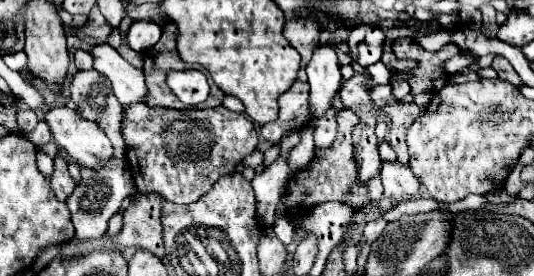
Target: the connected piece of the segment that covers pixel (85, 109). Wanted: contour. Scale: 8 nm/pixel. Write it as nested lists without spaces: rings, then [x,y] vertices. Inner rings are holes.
[[[84,70],[74,74],[70,90],[72,102],[78,104],[78,114],[102,124],[102,130],[113,145],[114,156],[125,158],[126,144],[120,134],[122,106],[112,94],[110,80],[106,80],[106,76],[96,70]]]

